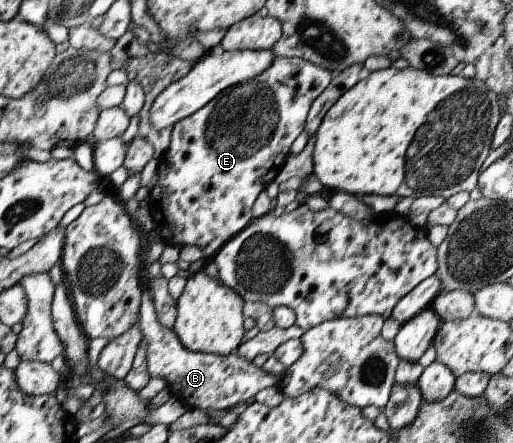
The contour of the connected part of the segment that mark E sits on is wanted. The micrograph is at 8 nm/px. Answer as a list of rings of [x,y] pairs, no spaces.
[[[276,58],[263,73],[255,75],[253,79],[239,83],[239,85],[224,89],[205,105],[193,113],[178,121],[172,130],[170,144],[167,151],[161,155],[159,159],[159,180],[156,183],[156,189],[147,193],[149,199],[149,213],[155,222],[155,231],[161,238],[164,245],[175,245],[179,248],[183,246],[199,247],[204,255],[212,259],[213,256],[221,249],[221,246],[228,242],[234,235],[243,231],[252,222],[252,205],[263,189],[267,189],[267,185],[279,175],[279,171],[283,169],[287,158],[291,155],[290,147],[293,141],[303,133],[306,125],[306,117],[308,116],[311,104],[319,97],[323,90],[331,83],[333,75],[327,69],[313,65],[309,61],[299,58]]]

